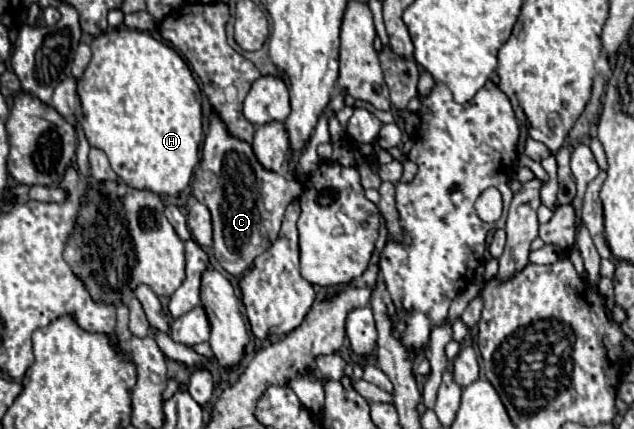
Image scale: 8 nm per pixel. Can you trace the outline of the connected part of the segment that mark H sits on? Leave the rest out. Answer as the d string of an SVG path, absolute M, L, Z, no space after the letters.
M127 27L109 29L95 37L91 51L91 61L77 85L83 107L81 127L89 145L101 149L109 157L111 169L125 181L125 185L153 191L163 197L181 193L189 185L193 169L199 163L199 143L203 139L201 91L187 63L163 41Z

